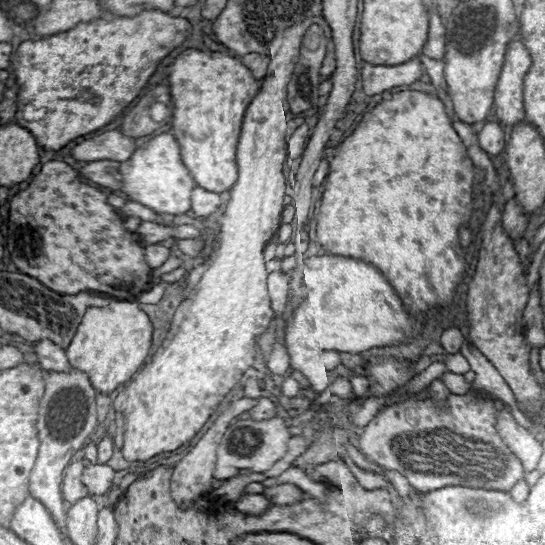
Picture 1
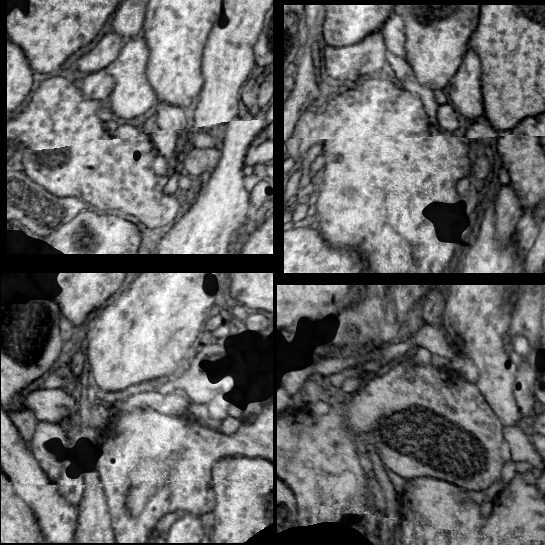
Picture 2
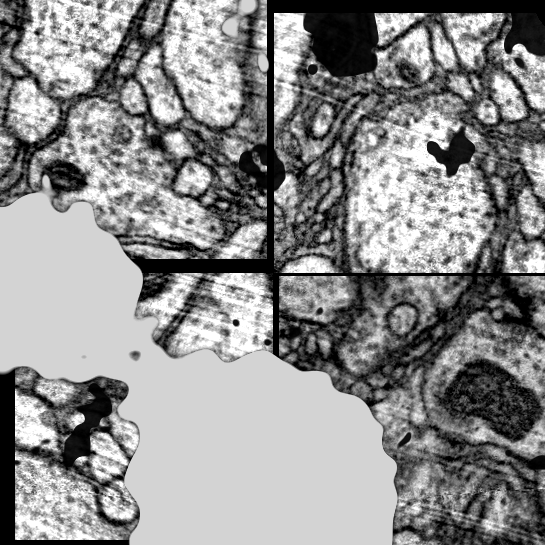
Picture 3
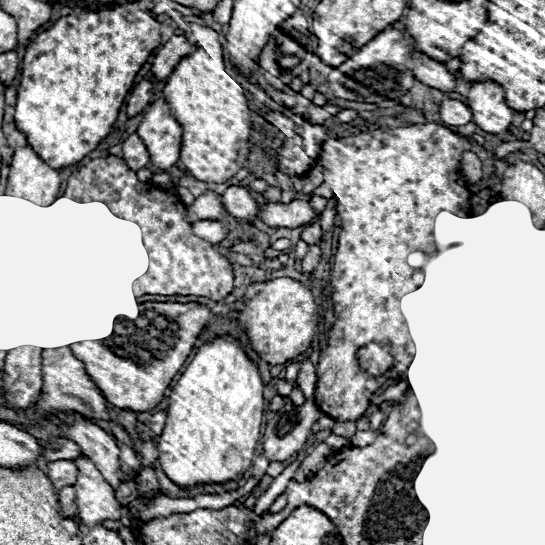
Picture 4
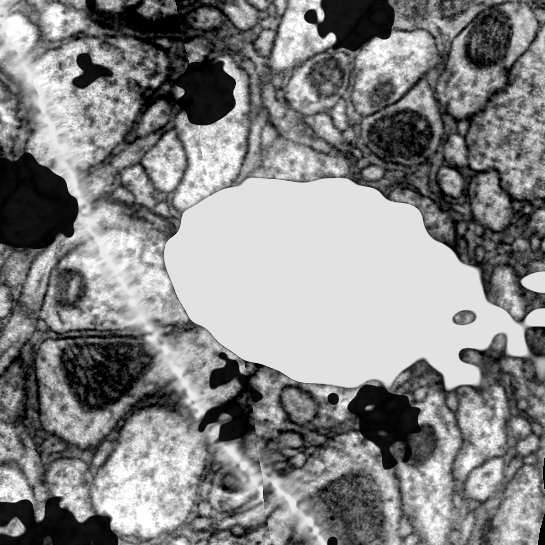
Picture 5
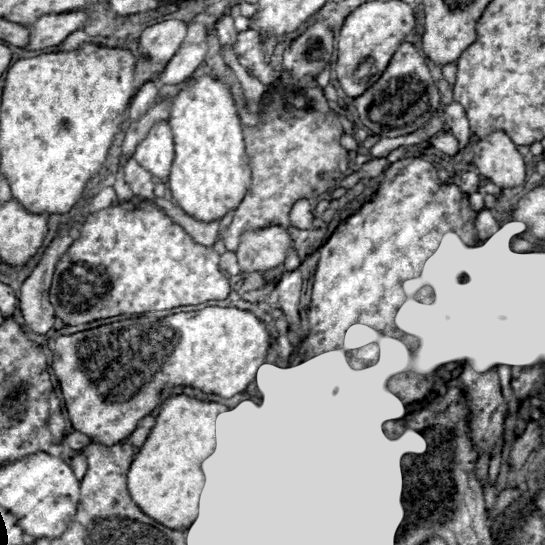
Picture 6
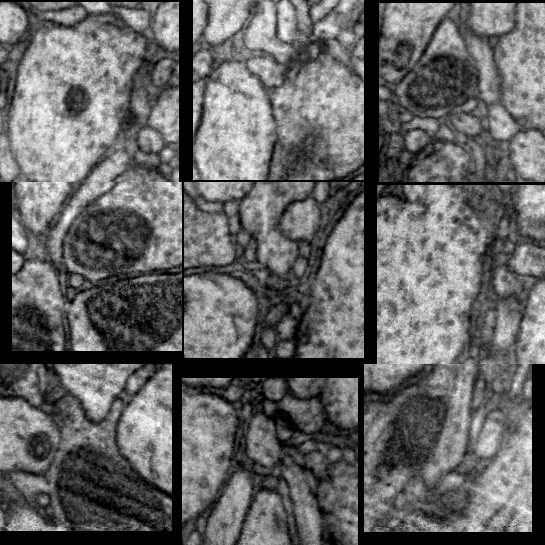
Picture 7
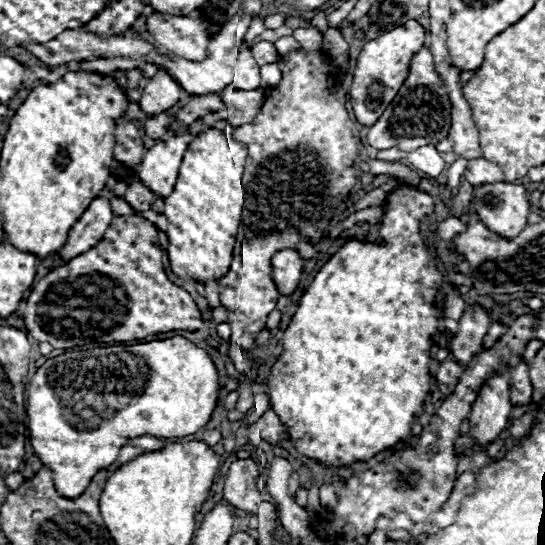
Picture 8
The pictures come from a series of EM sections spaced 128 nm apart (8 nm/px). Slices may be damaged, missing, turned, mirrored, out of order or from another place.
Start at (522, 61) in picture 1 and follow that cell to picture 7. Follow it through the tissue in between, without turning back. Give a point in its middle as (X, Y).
(537, 159)

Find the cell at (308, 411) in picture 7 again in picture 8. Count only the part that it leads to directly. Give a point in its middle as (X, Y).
(269, 427)

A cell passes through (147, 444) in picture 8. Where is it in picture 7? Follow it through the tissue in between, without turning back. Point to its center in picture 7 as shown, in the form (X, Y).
(139, 379)

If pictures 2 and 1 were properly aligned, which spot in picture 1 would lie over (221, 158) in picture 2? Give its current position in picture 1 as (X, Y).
(231, 245)

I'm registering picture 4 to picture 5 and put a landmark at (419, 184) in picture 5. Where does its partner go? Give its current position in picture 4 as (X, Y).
(415, 118)

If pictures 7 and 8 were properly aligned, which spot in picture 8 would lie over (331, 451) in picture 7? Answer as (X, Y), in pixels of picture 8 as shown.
(306, 479)

